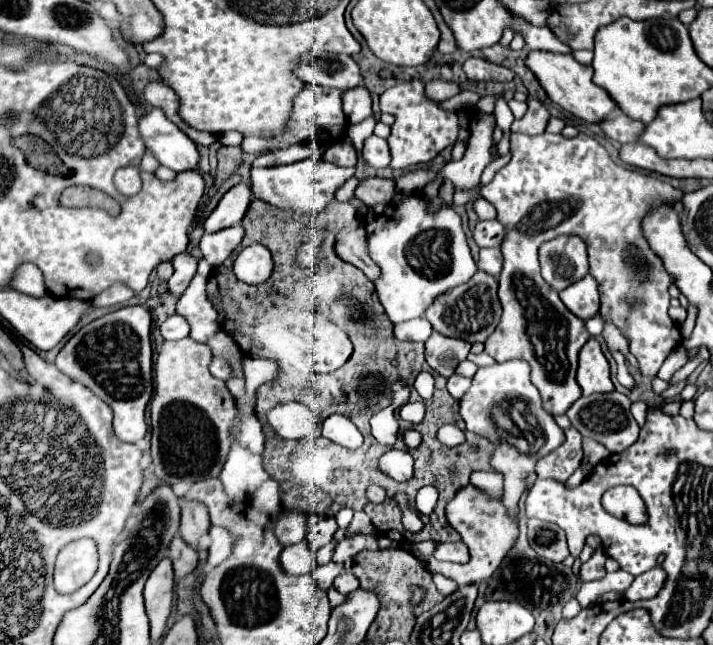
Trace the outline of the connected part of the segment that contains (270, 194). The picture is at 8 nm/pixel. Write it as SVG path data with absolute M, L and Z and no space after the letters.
M307 157L291 165L253 167L251 169L251 191L257 199L263 199L279 209L319 213L329 205L329 201L333 199L333 193L354 175L354 167L339 167L339 165L331 165L329 161L321 161L317 157Z

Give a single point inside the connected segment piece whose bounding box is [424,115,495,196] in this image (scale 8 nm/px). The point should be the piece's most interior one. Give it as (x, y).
(465, 173)

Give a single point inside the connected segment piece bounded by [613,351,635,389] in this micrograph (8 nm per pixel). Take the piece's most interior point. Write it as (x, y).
(623, 376)

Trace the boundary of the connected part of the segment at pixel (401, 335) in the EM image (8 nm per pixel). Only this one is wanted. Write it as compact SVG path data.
M425 317L403 321L395 325L395 337L403 341L427 341L431 331L433 331L431 323Z

